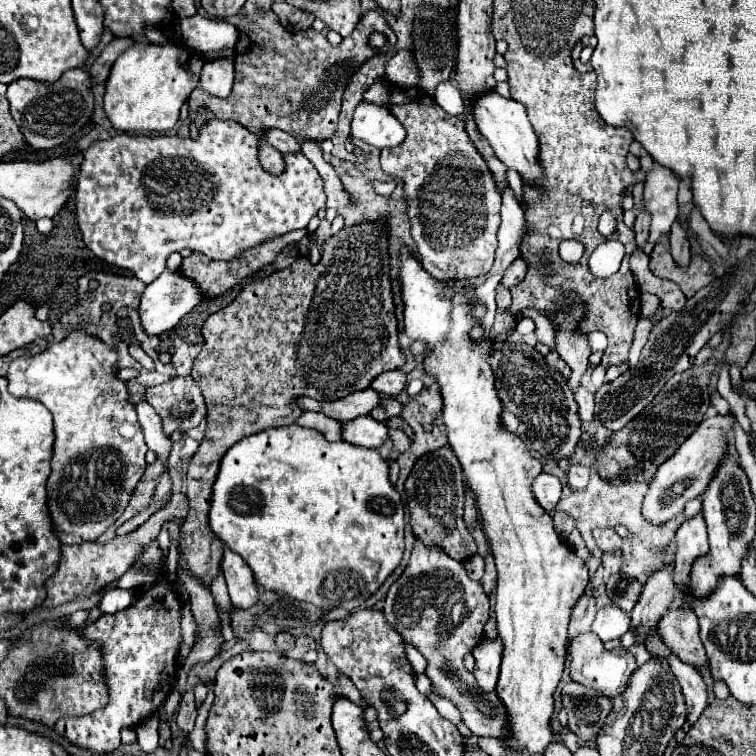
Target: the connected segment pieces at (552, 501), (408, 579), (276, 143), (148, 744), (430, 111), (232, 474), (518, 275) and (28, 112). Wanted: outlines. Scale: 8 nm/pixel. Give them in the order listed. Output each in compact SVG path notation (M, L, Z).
M542 472L534 480L534 488L532 490L534 490L534 498L538 500L538 504L544 510L548 510L548 512L556 510L556 504L558 504L560 494L562 494L562 482L558 480L558 476Z
M414 538L414 550L408 566L386 594L384 618L394 626L394 630L398 630L404 636L406 644L412 644L428 660L426 674L432 680L432 690L434 692L438 690L436 694L452 700L458 706L458 710L462 712L464 724L476 736L490 736L496 740L508 738L510 724L508 724L508 710L504 708L504 702L496 694L482 694L476 688L474 676L464 668L464 662L462 662L464 654L472 652L474 646L482 640L484 624L490 618L490 604L484 592L484 586L482 582L474 582L468 576L468 572L464 572L464 564L460 564L458 560L452 560L448 554L442 552L442 548L436 548L434 544L432 546L420 544L420 540Z
M270 128L270 130L264 130L264 138L270 146L274 146L276 150L280 152L298 152L300 146L296 142L294 136L290 136L288 132L282 132L278 128Z
M154 712L152 718L144 720L138 726L138 744L146 754L150 754L150 752L154 752L158 748L158 740L160 740L160 734L158 734L158 712Z
M384 76L362 94L362 100L388 108L408 132L400 146L382 150L380 164L388 176L404 182L406 212L422 266L436 280L474 278L488 272L498 244L500 190L492 172L488 172L488 164L476 152L464 122L446 114L418 86L400 88Z
M290 424L290 426L278 426L272 430L264 430L264 432L248 436L248 438L242 438L224 454L216 482L214 482L214 490L212 490L210 530L232 552L240 554L246 560L246 564L254 572L254 580L262 588L292 596L294 600L310 602L316 608L324 608L324 610L332 610L332 608L356 610L364 604L364 600L368 596L372 596L382 586L382 582L398 568L398 564L402 560L402 552L404 552L404 506L402 506L400 494L394 490L394 486L388 480L388 464L386 464L386 460L380 458L380 454L376 450L352 446L348 442L328 442L318 430Z
M516 258L516 260L508 266L508 270L504 272L502 284L510 288L510 286L514 286L514 284L520 284L520 282L524 280L524 276L526 276L526 262L524 262L522 258Z
M84 68L68 70L54 84L44 84L28 78L14 80L8 84L10 112L22 130L24 138L36 150L48 150L62 144L66 138L80 132L92 118L94 96L90 88L90 74Z

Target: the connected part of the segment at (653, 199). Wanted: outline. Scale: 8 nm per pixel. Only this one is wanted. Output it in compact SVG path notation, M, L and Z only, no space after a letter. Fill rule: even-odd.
M656 164L646 174L644 200L642 200L642 208L652 216L648 242L642 248L648 255L658 242L658 238L668 234L670 226L678 218L676 194L678 194L678 178L668 168L662 168Z

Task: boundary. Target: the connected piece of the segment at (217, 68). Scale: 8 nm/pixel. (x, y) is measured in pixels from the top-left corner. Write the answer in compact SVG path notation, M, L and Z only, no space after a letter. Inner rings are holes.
M212 60L206 62L198 80L198 88L210 96L224 98L230 94L234 82L234 62L232 60Z

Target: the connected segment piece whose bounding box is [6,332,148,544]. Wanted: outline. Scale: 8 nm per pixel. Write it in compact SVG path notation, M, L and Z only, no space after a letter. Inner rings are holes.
M70 332L62 342L50 344L42 354L18 358L8 368L8 392L16 398L32 398L42 402L54 416L56 440L52 474L46 482L46 492L52 524L56 526L56 536L62 544L96 540L110 524L122 516L138 480L146 470L144 456L148 446L144 444L134 404L126 400L126 384L116 378L116 360L116 352L102 340L84 332Z

